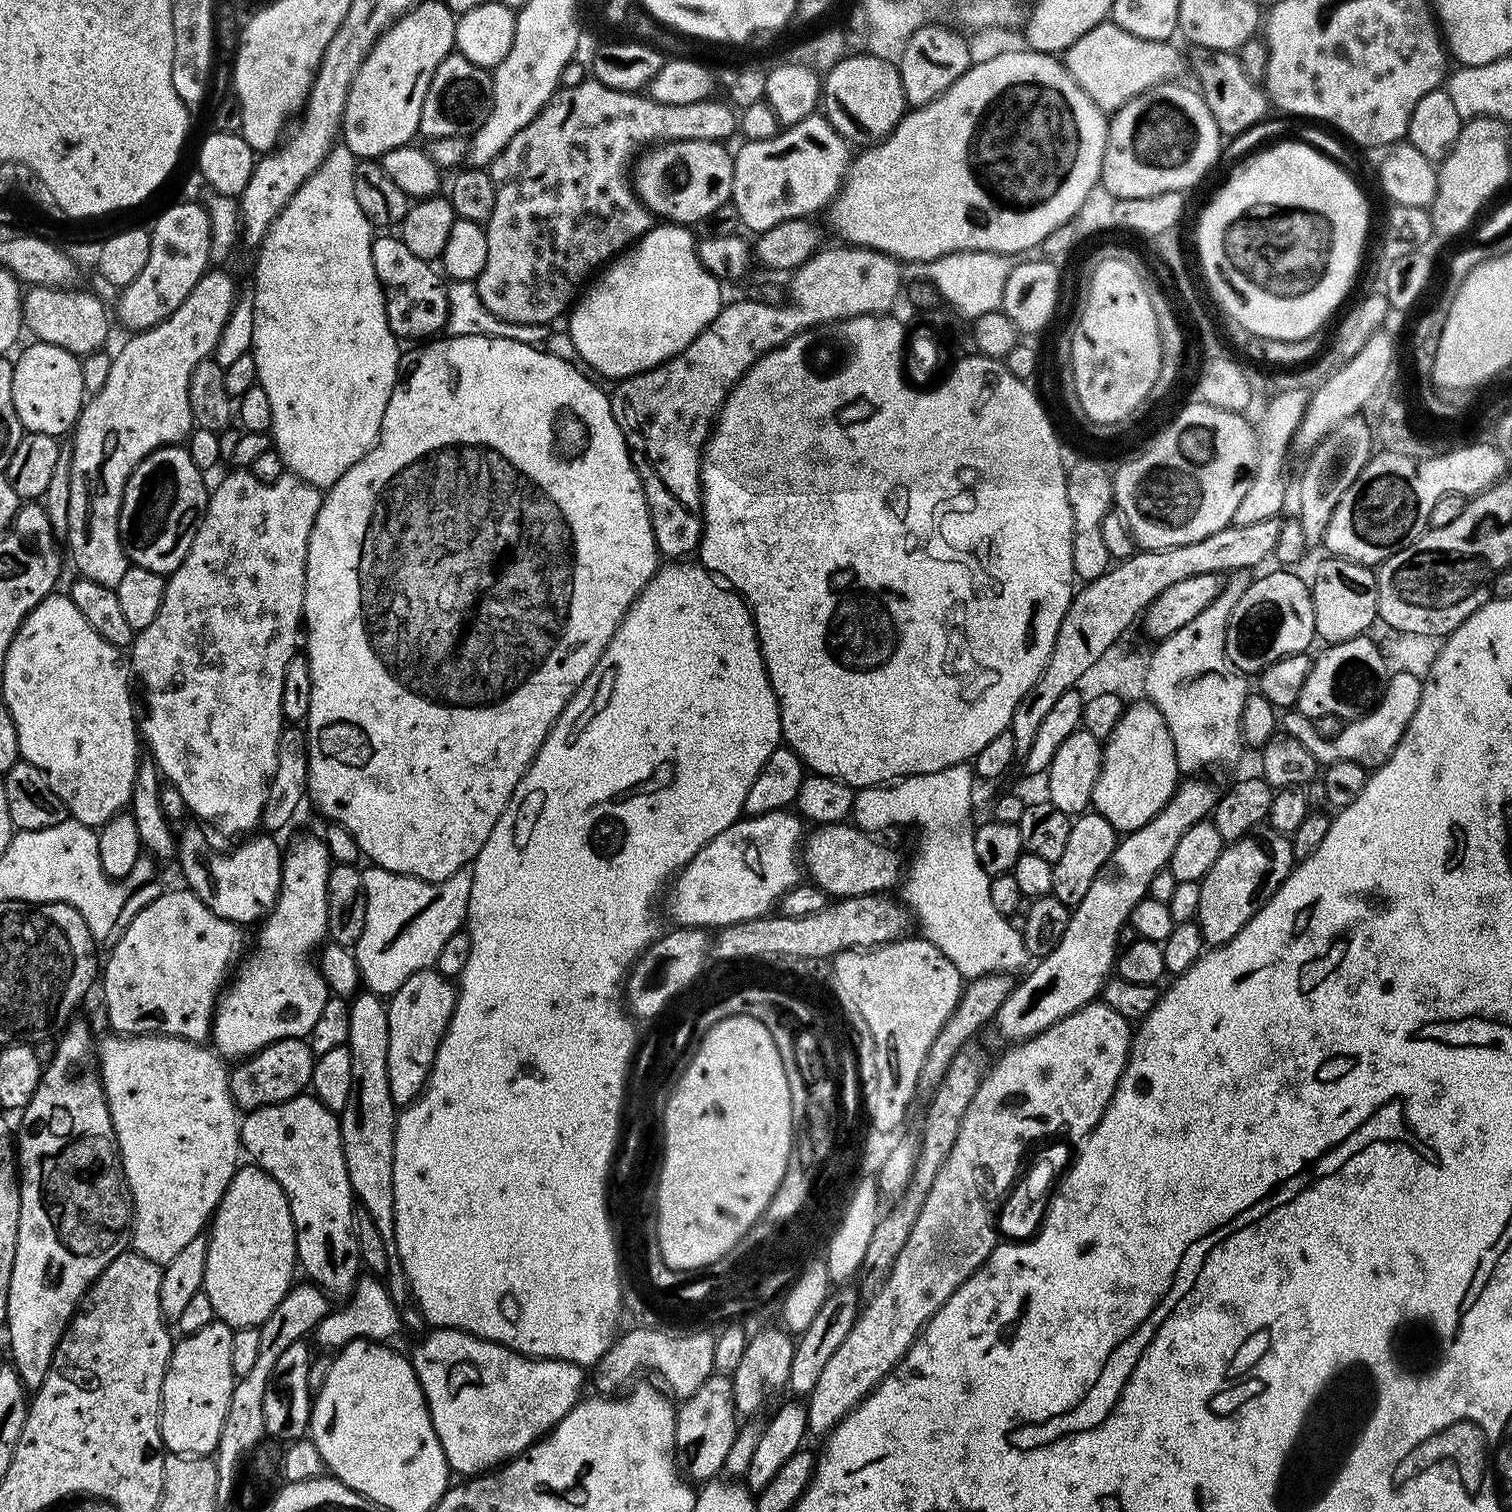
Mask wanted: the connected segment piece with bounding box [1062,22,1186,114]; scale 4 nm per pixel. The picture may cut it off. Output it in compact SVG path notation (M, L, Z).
M1105 22L1094 26L1078 42L1074 42L1062 54L1062 63L1066 71L1082 86L1082 90L1105 114L1117 112L1124 103L1156 84L1171 81L1180 71L1185 71L1186 64L1182 52L1175 48L1175 43L1162 40L1138 38L1122 26Z

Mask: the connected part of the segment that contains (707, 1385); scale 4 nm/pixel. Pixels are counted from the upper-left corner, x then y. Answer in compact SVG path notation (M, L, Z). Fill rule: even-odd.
M727 1375L709 1376L692 1396L679 1405L676 1414L676 1450L693 1481L707 1482L723 1473L726 1454L730 1454L730 1446L734 1446L737 1427L738 1413L732 1401L732 1381Z

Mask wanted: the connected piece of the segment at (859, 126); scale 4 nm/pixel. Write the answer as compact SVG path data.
M848 54L832 67L822 80L822 112L839 136L853 145L871 146L889 136L904 117L906 101L902 90L899 67L869 54Z

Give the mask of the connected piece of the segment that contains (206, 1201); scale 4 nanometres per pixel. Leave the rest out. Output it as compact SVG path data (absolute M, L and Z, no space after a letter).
M108 1034L100 1041L98 1071L108 1097L116 1143L120 1146L120 1162L134 1205L134 1248L150 1260L167 1262L186 1242L201 1235L200 1227L203 1224L205 1227L229 1180L236 1174L238 1112L230 1091L230 1072L227 1067L224 1069L225 1061L219 1055L208 1053L199 1043L179 1036Z

